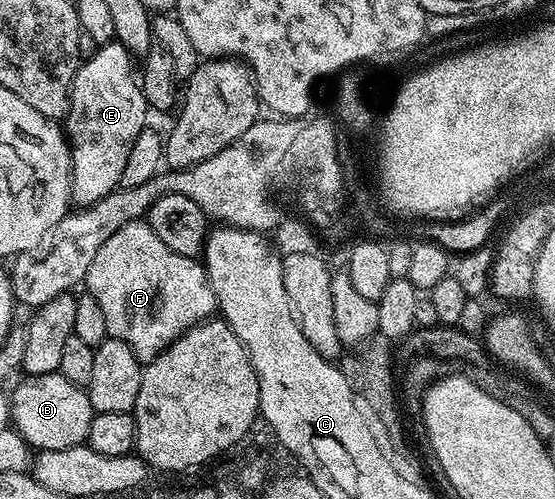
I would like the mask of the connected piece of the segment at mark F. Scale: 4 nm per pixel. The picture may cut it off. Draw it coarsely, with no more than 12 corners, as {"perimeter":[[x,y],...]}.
{"perimeter":[[149,222],[116,229],[85,290],[145,365],[215,314],[205,266]]}

